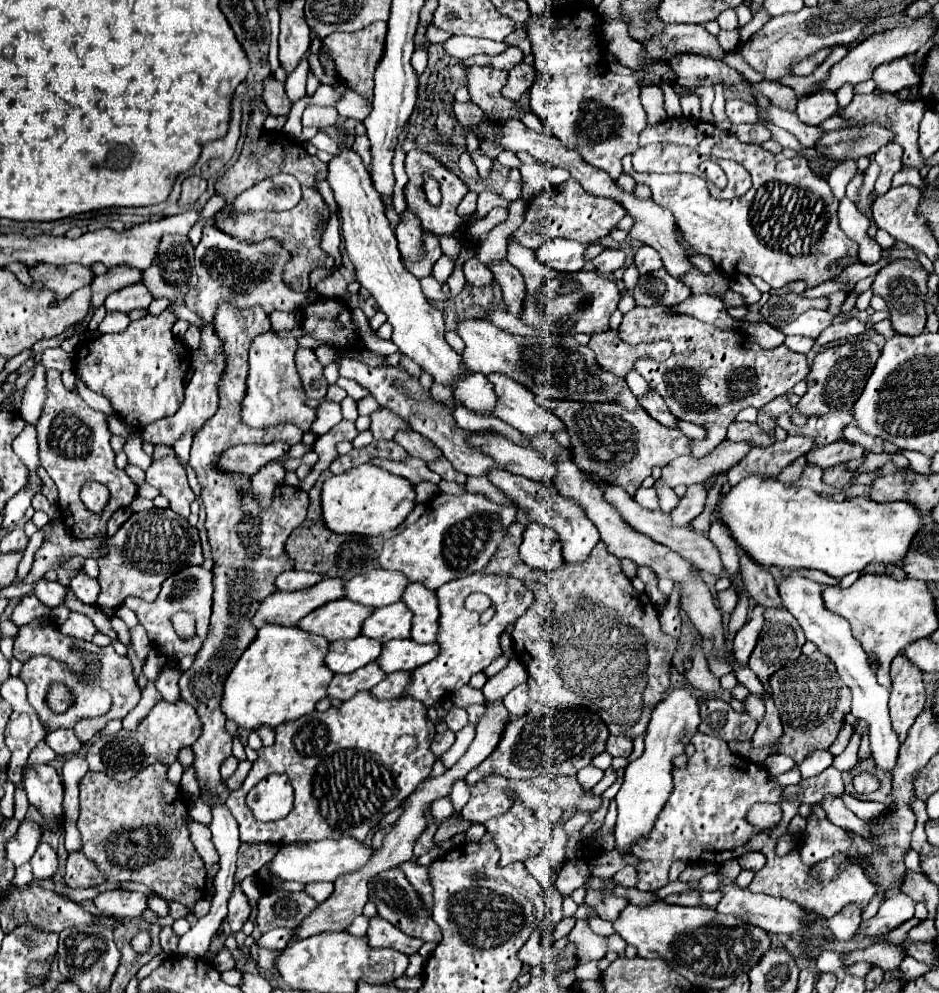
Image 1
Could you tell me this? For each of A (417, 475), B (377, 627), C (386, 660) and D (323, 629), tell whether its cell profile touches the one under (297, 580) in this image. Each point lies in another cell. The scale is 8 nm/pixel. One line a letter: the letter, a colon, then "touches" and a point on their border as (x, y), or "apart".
A: apart
B: apart
C: apart
D: apart

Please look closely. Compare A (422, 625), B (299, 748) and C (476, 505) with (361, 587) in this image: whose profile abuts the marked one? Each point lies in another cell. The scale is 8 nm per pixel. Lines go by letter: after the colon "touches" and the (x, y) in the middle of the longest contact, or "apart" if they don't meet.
A: touches (404, 591)
B: apart
C: touches (395, 570)

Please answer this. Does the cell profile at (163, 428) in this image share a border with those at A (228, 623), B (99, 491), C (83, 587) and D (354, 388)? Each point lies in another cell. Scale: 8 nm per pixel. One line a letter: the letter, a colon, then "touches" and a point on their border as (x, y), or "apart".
A: touches (218, 378)
B: apart
C: apart
D: apart

